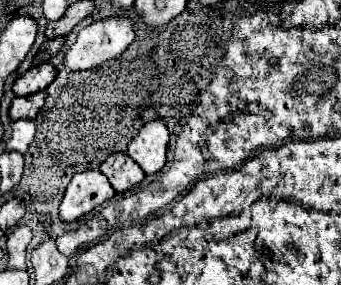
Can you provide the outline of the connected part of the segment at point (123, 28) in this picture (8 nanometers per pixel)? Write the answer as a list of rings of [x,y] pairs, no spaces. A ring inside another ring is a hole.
[[[107,18],[83,28],[65,54],[65,68],[71,72],[89,70],[117,58],[135,40],[129,18]]]

